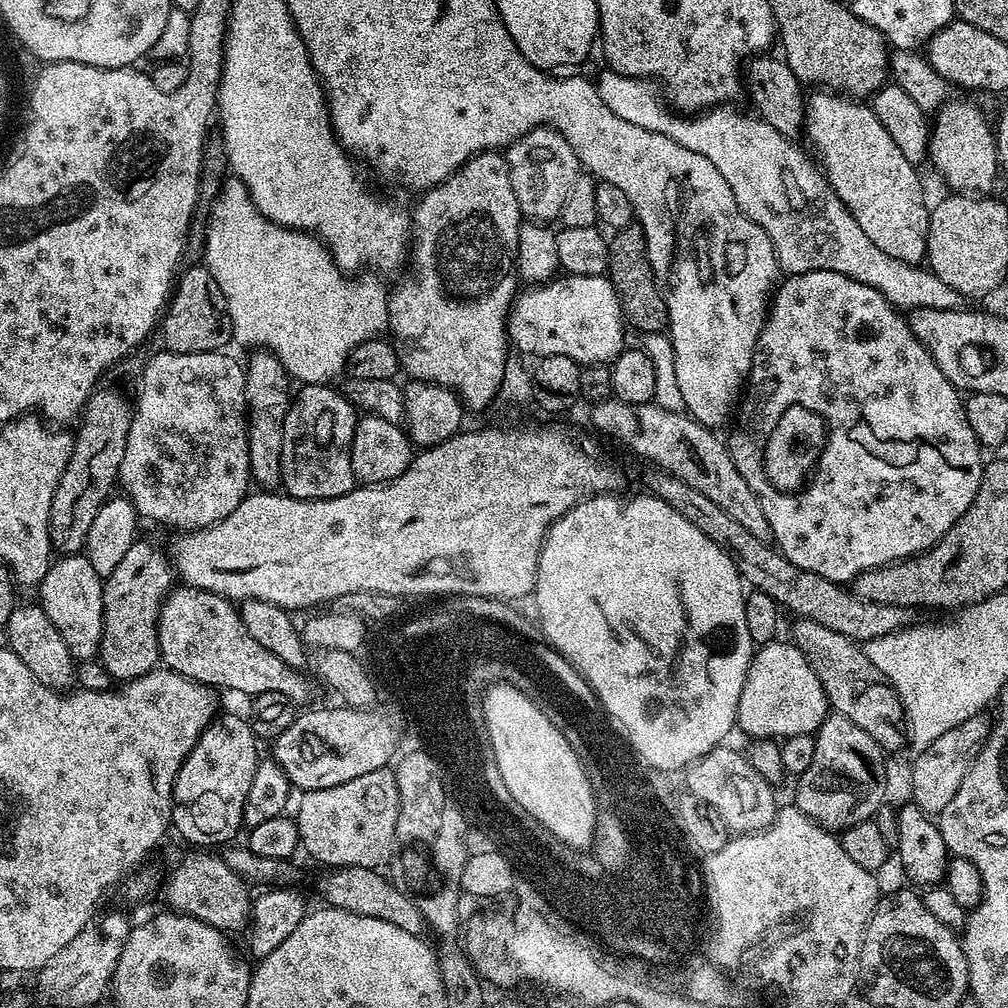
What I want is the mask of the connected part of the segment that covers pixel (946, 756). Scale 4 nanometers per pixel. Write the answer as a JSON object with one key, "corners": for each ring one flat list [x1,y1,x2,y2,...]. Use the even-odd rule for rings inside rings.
{"corners":[[985,713,971,716,966,722,960,723,953,730,946,731,936,738,932,744,919,751,911,763,911,790,913,803,930,816,939,815,947,802,954,798,963,778,969,772,974,758,991,732,991,719]]}

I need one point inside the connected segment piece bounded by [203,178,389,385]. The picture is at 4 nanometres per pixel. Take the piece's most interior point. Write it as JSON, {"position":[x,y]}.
{"position":[285,294]}

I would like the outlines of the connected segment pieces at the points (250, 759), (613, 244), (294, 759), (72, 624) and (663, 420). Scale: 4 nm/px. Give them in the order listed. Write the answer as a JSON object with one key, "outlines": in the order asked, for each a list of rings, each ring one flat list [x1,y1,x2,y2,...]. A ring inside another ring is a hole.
{"outlines":[[[217,715,208,723,192,753,182,762,172,788,171,827,192,846,227,845,240,828,245,827,244,803,250,794,250,782,254,782,254,770,258,738,253,734,247,719,240,716]],[[633,222,625,228,617,228,611,233,608,242,608,281,614,286,624,323,629,329,637,328,640,334,663,333,668,327,666,302,660,293,656,275,650,266,646,234,639,223]],[[316,708,313,712,301,711,296,720,282,734,277,736,271,745,271,755,286,774,289,785,293,789,298,788,301,793,323,788,334,788,344,782,350,782,352,778,369,774,370,771,378,771,389,767,388,759,396,752,396,728,388,716,383,716,375,710,363,708]],[[64,554,56,559,49,563,38,586,38,605,46,612,46,617,50,618,58,634,66,642,74,661,97,659,104,625,104,580,94,572,91,562,84,554]],[[609,398,603,400,602,403,593,405,590,411,592,411,592,422,596,429,620,440,636,455,648,460,647,463,674,474,675,477,686,482,688,486,693,486,694,490,706,494,706,498,712,499,717,506,722,506,722,510,726,510,726,514,730,514,730,518,735,518,744,529,750,530,750,534,754,534,754,538,765,542,772,540,770,522,766,522,762,502,758,502,754,490,749,488,745,479,738,472,738,468,736,468,729,454,727,443,722,438,720,440,713,429,698,423,687,413,666,411,665,408,658,407,654,402,650,404,626,404,622,403,621,400]]]}

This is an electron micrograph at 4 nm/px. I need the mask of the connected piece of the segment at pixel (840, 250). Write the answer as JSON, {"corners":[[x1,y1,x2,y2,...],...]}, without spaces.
{"corners":[[604,70,600,77,595,77,594,83,602,102,606,102,606,106,610,106,610,110,614,110,618,118,626,118,626,122,634,122,634,126,642,126,642,130,666,134,666,138,674,138,678,146,686,146,686,150,694,150,702,154,702,158,710,158,710,162,714,162,718,174,726,178,726,186,734,190,737,206,770,238,781,273,797,276,803,272,818,270,837,272,878,290,878,294,885,296,897,310,950,310,961,307,960,295,950,286,946,286,946,282,939,280,927,267,907,264,878,250,878,246,874,246,874,242,866,238,862,226,854,222,854,214,846,210,838,194,828,185,828,178,823,171,817,165,815,168,796,142,778,134,774,126,755,115,747,116,744,112,735,112,732,106,717,106,689,116,674,114,673,109,662,99,657,85,650,80,639,80,637,76,623,76,611,70]]}

